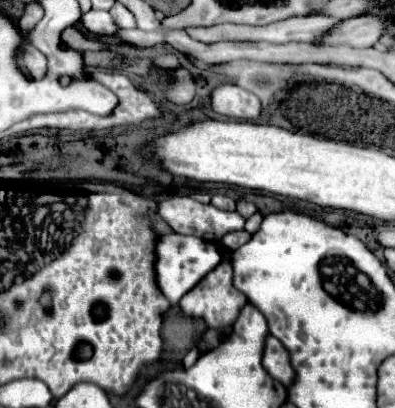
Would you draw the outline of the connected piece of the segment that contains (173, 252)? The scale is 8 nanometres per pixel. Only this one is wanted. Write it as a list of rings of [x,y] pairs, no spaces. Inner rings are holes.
[[[167,233],[159,235],[155,243],[155,279],[165,295],[165,299],[171,305],[177,305],[179,299],[193,289],[211,269],[215,269],[221,261],[221,249],[195,235],[179,235],[179,233]]]

